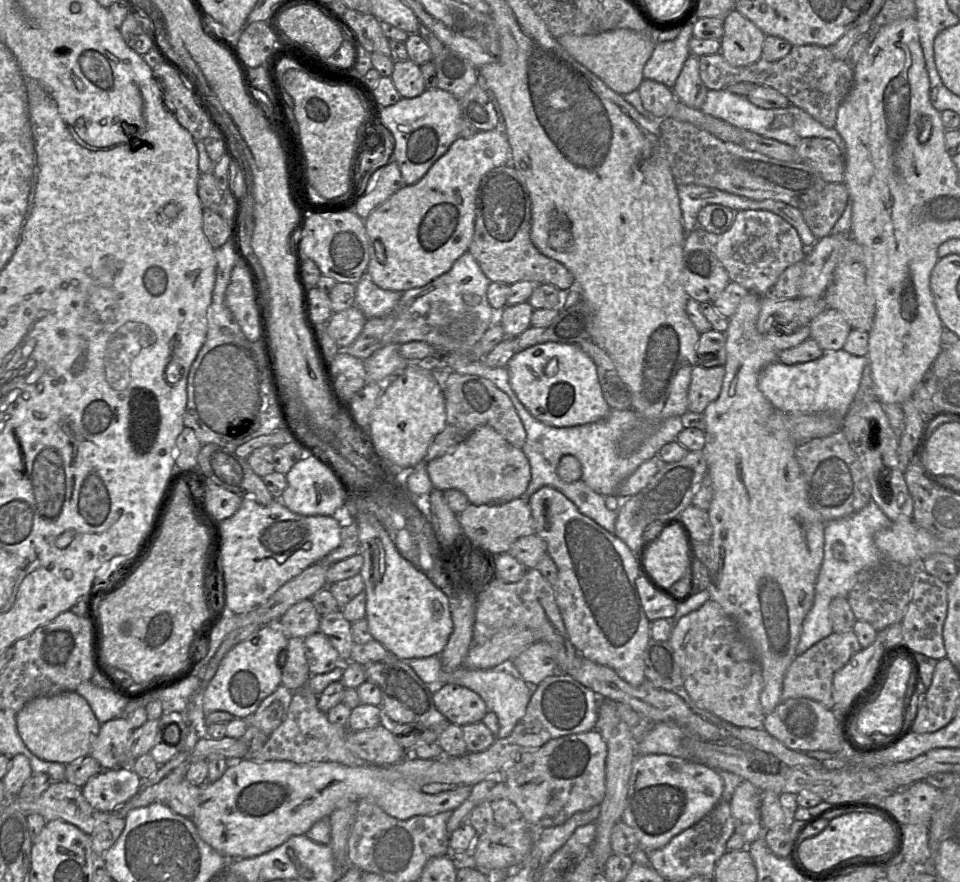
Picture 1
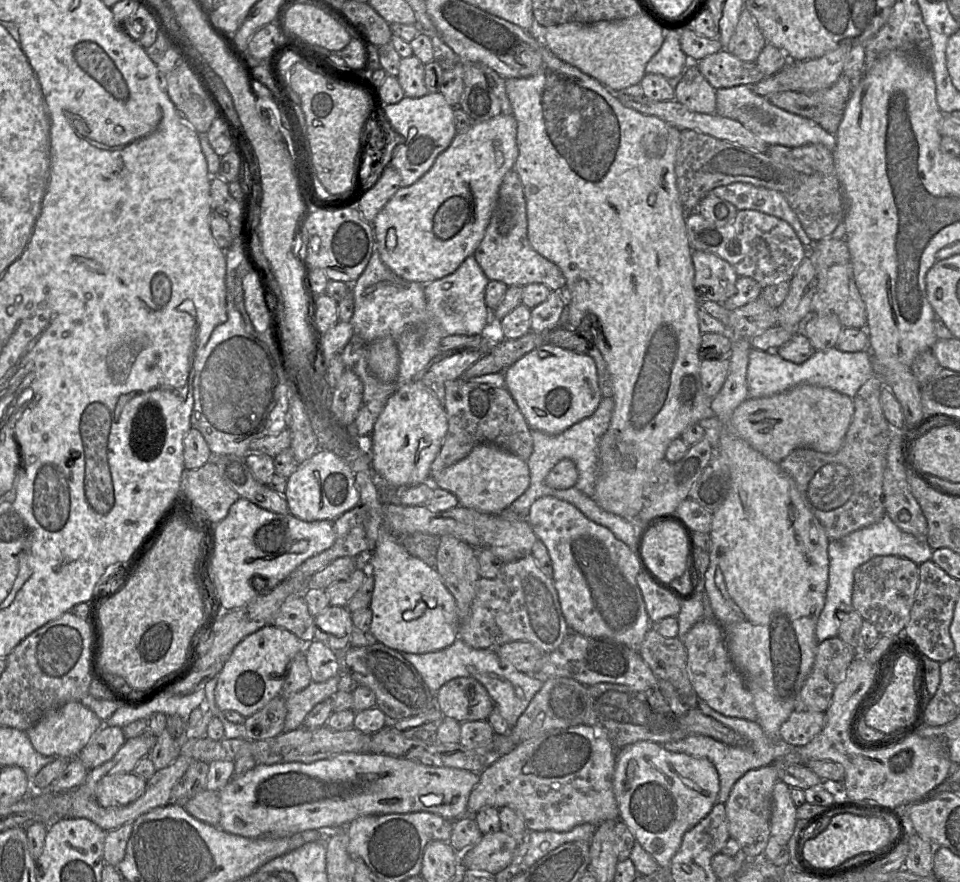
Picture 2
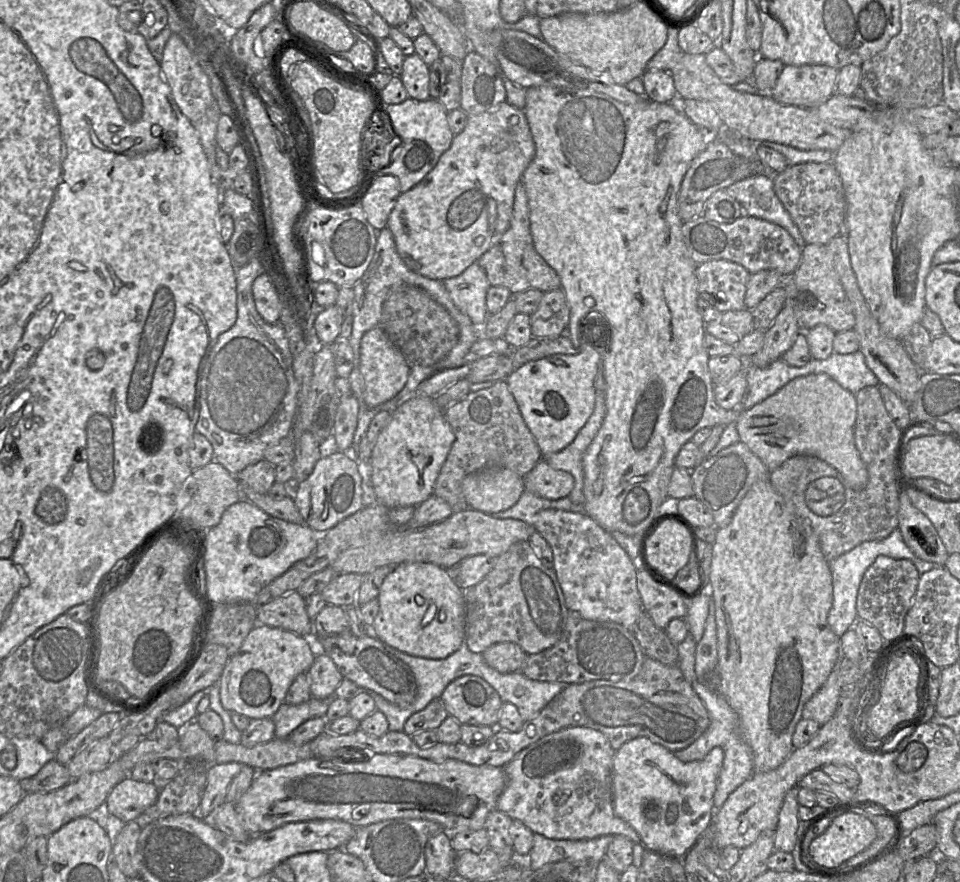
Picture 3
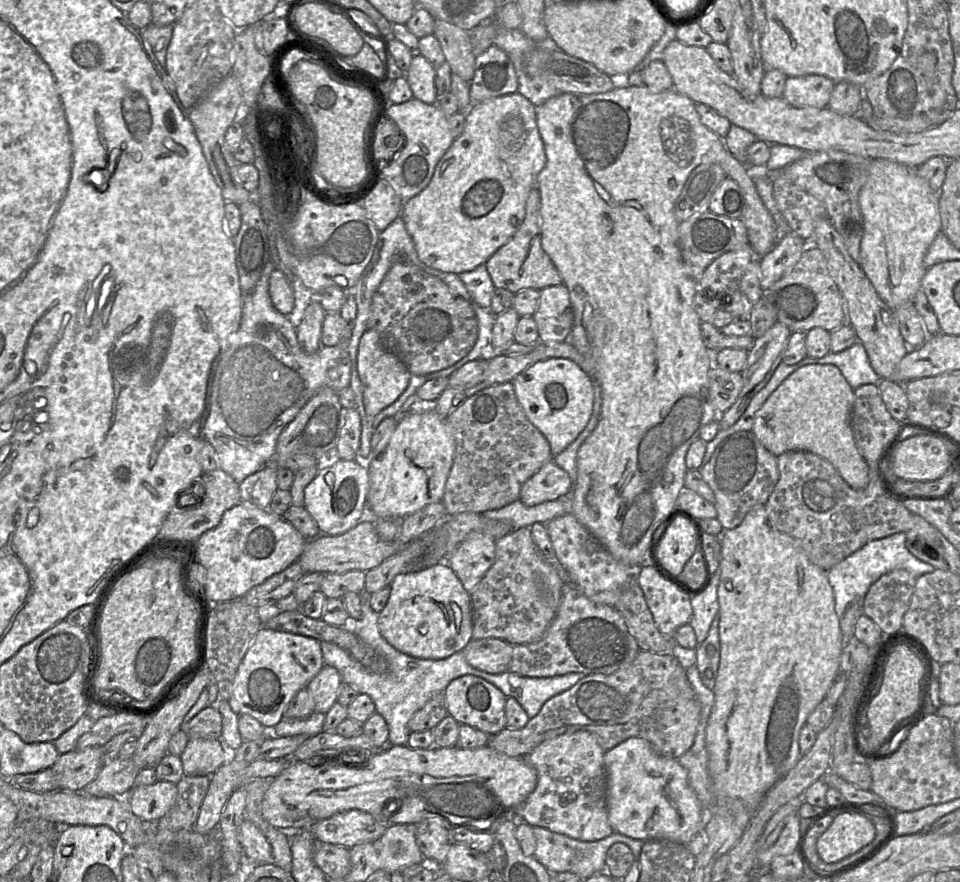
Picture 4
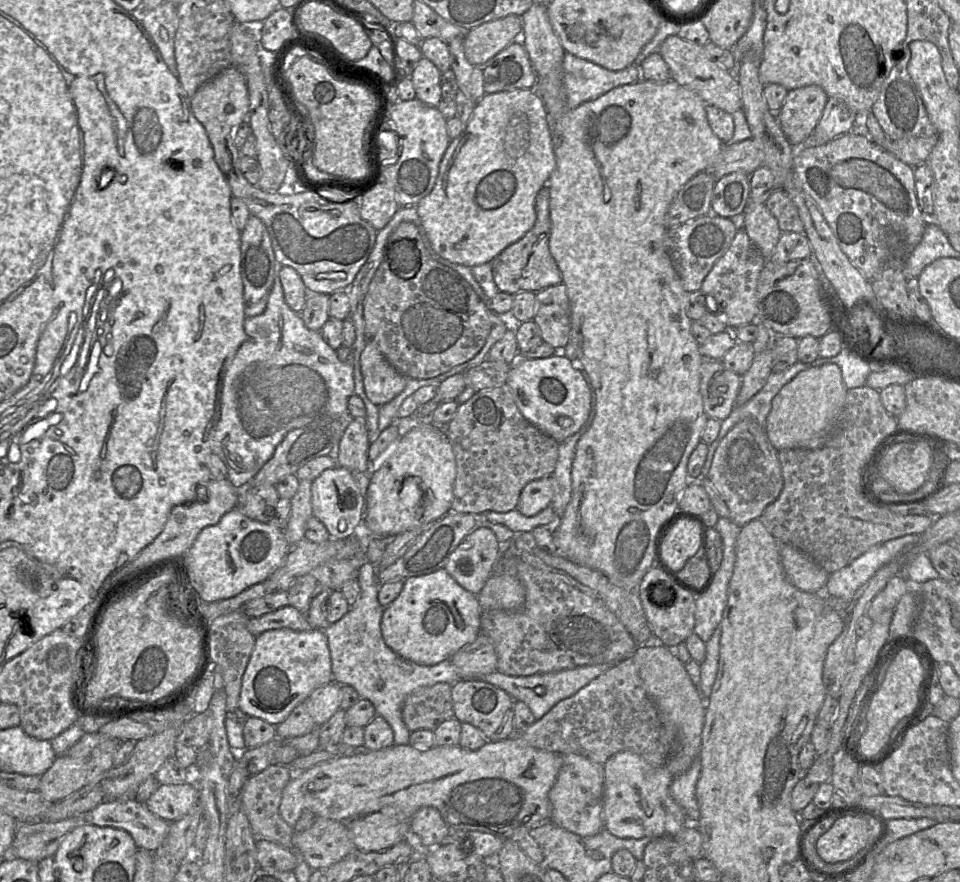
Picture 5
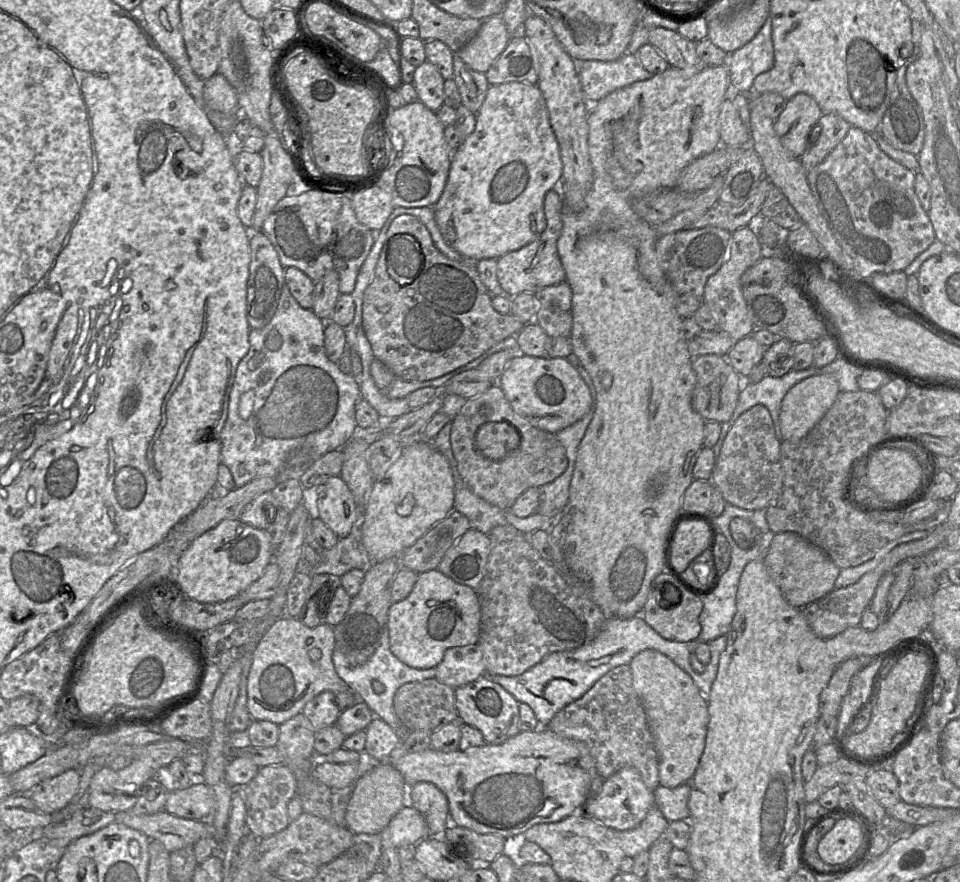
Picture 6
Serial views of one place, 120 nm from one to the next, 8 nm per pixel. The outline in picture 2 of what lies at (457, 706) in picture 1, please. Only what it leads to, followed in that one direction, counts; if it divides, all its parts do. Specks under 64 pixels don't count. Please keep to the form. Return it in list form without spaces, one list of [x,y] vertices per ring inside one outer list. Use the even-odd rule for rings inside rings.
[[[458,677],[444,684],[435,694],[444,717],[459,723],[487,720],[494,703],[485,687],[470,677]]]

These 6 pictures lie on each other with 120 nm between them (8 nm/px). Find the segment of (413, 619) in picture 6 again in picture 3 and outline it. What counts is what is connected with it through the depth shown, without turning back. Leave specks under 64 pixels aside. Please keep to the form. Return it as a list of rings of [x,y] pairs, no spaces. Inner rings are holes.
[[[427,562],[398,564],[385,577],[377,600],[379,611],[372,633],[396,650],[417,657],[442,659],[457,651],[465,639],[463,591],[450,570]]]

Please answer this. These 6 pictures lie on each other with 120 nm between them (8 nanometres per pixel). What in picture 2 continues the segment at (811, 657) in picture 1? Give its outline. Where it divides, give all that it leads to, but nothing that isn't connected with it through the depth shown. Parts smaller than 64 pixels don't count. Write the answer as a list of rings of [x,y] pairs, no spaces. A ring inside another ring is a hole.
[[[838,636],[820,642],[813,667],[795,701],[794,710],[825,712],[835,687],[844,680],[858,650]]]

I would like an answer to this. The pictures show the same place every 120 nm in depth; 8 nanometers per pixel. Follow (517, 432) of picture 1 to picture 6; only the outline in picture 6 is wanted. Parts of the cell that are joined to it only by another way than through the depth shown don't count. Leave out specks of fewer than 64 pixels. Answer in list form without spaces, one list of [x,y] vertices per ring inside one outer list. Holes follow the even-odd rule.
[[[493,384],[484,393],[467,399],[451,421],[450,441],[460,478],[475,495],[504,511],[510,510],[516,499],[528,488],[540,487],[554,481],[568,466],[566,449],[556,433],[539,429],[517,414],[498,384]],[[502,421],[517,428],[520,445],[502,460],[494,461],[477,450],[475,436],[481,425]]]

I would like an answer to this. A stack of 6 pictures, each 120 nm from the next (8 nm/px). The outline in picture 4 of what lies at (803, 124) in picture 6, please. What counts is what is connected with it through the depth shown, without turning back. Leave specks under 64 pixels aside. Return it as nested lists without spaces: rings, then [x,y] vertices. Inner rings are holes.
[[[823,75],[787,77],[782,98],[797,108],[828,106],[835,83]]]

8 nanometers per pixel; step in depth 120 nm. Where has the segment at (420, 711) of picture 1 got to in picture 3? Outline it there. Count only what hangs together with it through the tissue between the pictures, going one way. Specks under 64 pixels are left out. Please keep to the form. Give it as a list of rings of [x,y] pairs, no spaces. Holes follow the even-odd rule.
[[[350,633],[318,639],[318,652],[328,655],[343,678],[355,683],[360,690],[372,691],[388,702],[400,707],[409,707],[416,698],[415,678],[406,663],[393,654],[393,647],[387,646],[373,633],[356,637]]]

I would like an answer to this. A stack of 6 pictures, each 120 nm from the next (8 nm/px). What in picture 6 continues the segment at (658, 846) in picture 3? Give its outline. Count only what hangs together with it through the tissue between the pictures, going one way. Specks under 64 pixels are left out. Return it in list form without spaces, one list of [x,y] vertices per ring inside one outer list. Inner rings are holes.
[[[625,766],[603,781],[600,792],[586,801],[583,813],[607,827],[625,831],[638,826],[654,805],[654,792],[646,787],[634,767]]]

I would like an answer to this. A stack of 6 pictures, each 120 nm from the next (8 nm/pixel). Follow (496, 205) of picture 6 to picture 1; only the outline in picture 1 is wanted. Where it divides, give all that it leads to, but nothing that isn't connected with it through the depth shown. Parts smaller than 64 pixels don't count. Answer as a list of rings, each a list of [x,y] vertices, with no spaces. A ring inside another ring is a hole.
[[[503,130],[479,131],[471,138],[459,137],[452,143],[448,151],[432,165],[432,167],[420,181],[413,185],[405,185],[384,203],[375,208],[372,213],[364,220],[367,236],[369,239],[370,254],[366,274],[378,287],[384,290],[405,292],[414,288],[423,287],[442,274],[448,272],[455,261],[465,252],[469,251],[469,246],[474,235],[476,195],[482,178],[491,170],[510,163],[511,147]]]

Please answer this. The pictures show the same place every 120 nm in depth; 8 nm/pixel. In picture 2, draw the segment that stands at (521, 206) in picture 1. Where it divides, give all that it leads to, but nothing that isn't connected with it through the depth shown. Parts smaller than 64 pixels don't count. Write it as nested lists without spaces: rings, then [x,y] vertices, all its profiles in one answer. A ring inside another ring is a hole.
[[[515,170],[509,171],[503,178],[489,225],[473,256],[490,281],[500,281],[508,287],[542,283],[551,291],[556,291],[566,285],[559,267],[537,253],[529,243],[526,200],[520,177]]]

